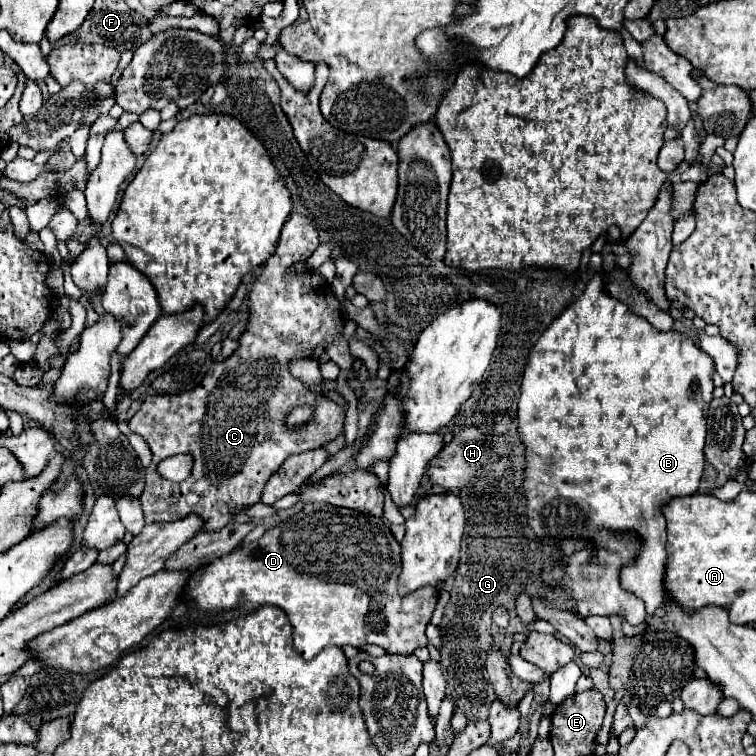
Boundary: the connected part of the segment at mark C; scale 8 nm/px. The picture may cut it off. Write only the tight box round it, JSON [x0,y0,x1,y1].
[131,213,345,533]

